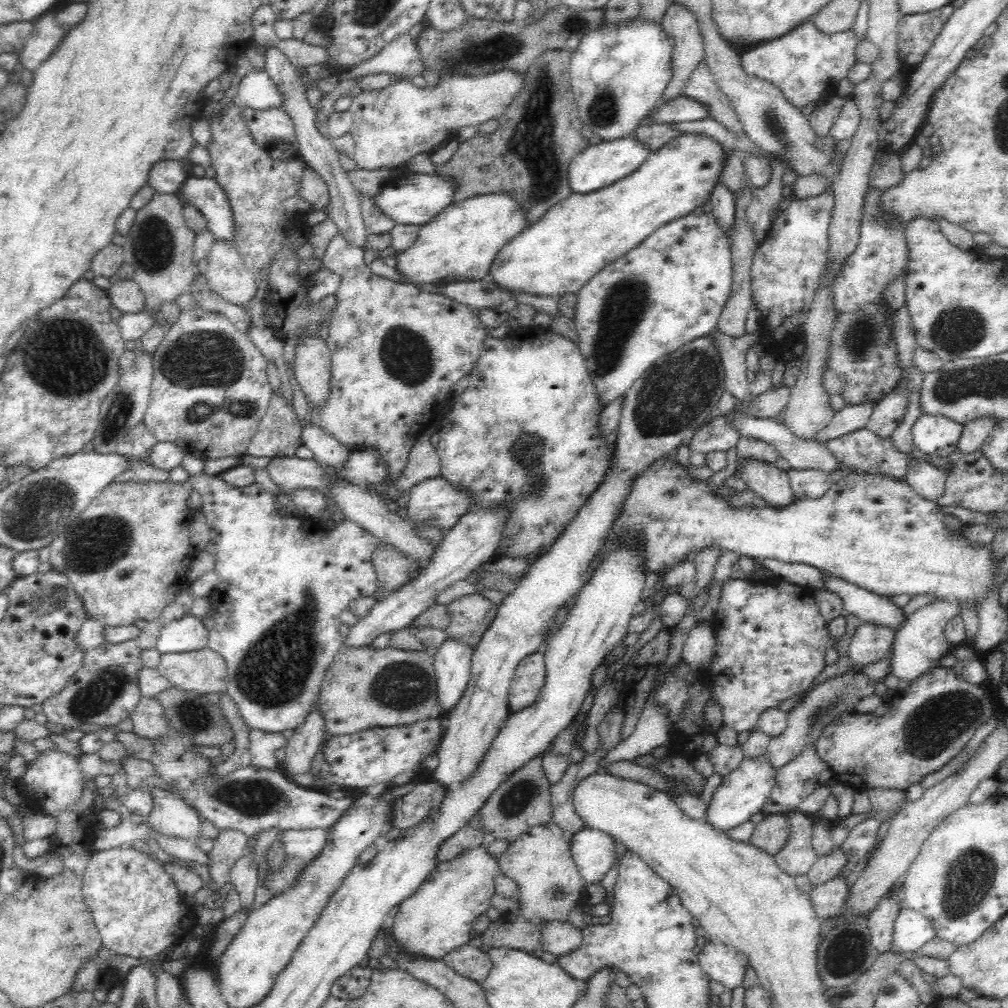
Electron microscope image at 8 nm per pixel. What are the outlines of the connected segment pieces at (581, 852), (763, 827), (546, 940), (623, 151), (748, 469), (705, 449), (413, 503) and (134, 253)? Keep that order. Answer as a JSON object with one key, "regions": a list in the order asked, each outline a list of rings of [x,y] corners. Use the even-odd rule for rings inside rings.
{"regions":[[[[584,827],[569,842],[571,858],[587,884],[600,883],[615,862],[616,843],[608,833]]],[[[764,814],[754,825],[748,842],[764,852],[774,855],[788,838],[788,824],[783,814]]],[[[548,921],[540,926],[543,936],[543,949],[557,958],[568,954],[582,944],[582,931],[570,921]]],[[[622,136],[616,140],[601,140],[588,145],[573,158],[569,166],[569,188],[573,192],[588,194],[592,191],[614,184],[617,180],[632,174],[642,166],[654,152],[647,144],[640,142],[635,136]]],[[[748,459],[741,464],[741,479],[747,484],[748,489],[760,496],[774,509],[784,508],[798,499],[792,490],[787,471],[777,468],[775,463],[766,463],[756,459]]],[[[718,416],[702,428],[696,429],[689,447],[690,464],[696,469],[705,466],[705,458],[709,452],[724,451],[736,446],[740,440],[738,431],[728,425],[726,417]]],[[[440,475],[427,478],[412,488],[408,522],[448,530],[470,511],[473,494]]],[[[155,193],[146,206],[136,210],[131,229],[125,234],[124,263],[134,269],[132,280],[146,299],[145,311],[152,315],[160,312],[164,304],[174,304],[177,296],[189,292],[196,278],[194,231],[184,223],[183,208],[182,200],[175,193]]]]}

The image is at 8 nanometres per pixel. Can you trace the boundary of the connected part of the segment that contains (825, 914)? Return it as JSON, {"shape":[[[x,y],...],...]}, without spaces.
{"shape":[[[828,880],[815,886],[810,895],[818,918],[830,918],[841,912],[841,906],[846,899],[846,881]]]}

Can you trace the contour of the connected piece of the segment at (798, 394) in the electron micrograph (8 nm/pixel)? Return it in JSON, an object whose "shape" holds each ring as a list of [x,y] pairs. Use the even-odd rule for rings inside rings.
{"shape":[[[822,288],[816,298],[813,300],[812,310],[806,318],[803,331],[803,344],[805,349],[803,355],[800,356],[802,365],[800,376],[796,385],[790,390],[790,398],[782,416],[782,422],[786,428],[790,429],[796,437],[804,440],[815,440],[815,436],[822,429],[826,428],[835,415],[834,409],[828,401],[829,395],[821,385],[822,364],[826,362],[826,348],[831,346],[831,332],[835,326],[835,312],[833,300],[831,298],[831,290]]]}

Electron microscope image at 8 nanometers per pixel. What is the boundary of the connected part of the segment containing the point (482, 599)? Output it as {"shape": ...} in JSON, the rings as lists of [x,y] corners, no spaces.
{"shape":[[[480,593],[464,595],[447,604],[450,626],[444,629],[447,638],[461,640],[473,649],[496,616],[497,605]]]}

